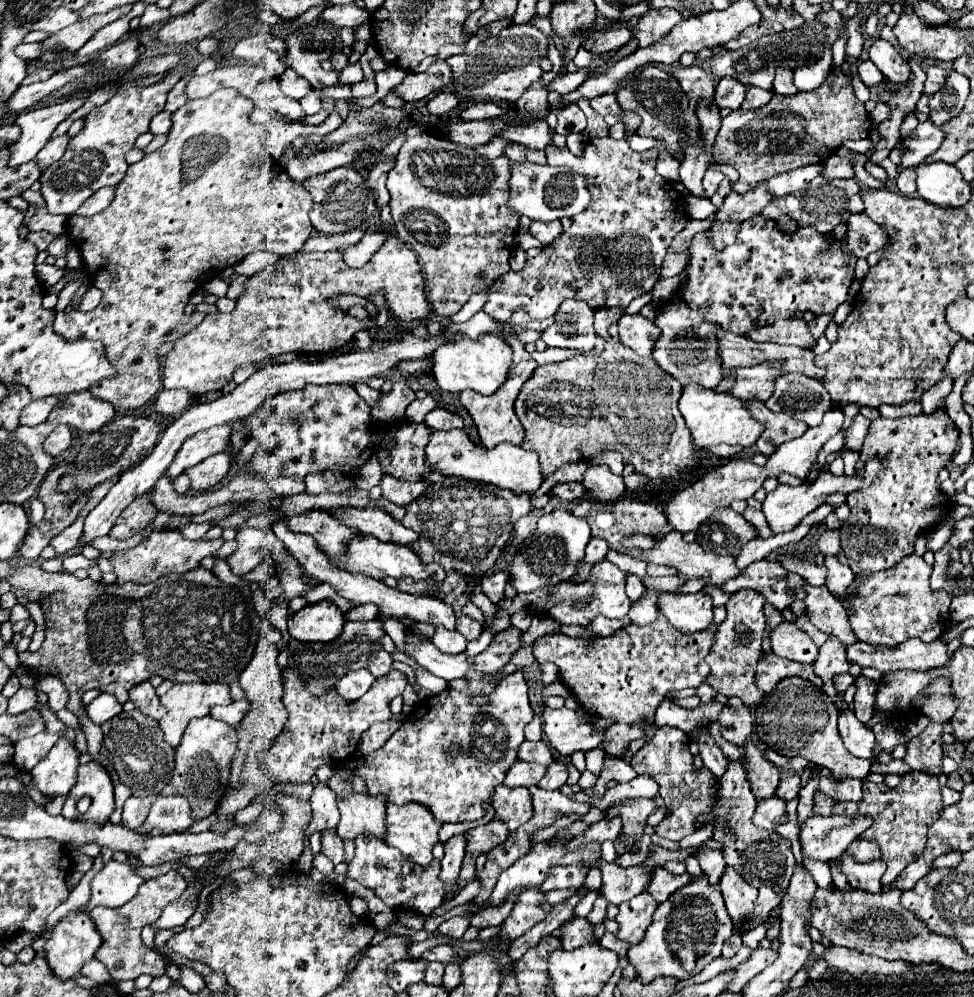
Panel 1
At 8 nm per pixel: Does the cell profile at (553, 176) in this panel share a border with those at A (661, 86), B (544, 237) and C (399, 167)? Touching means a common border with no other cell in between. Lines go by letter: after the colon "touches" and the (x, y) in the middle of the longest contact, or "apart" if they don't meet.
A: apart
B: touches (546, 221)
C: touches (508, 194)

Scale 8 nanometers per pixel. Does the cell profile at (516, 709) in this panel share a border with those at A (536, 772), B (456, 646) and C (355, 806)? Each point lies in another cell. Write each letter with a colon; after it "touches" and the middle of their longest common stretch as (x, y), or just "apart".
A: touches (507, 771)
B: apart
C: touches (377, 796)

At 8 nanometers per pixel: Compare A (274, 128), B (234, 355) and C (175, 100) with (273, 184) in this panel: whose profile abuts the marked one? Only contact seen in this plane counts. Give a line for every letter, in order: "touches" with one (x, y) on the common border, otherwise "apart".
A: touches (265, 147)
B: touches (191, 329)
C: touches (179, 107)

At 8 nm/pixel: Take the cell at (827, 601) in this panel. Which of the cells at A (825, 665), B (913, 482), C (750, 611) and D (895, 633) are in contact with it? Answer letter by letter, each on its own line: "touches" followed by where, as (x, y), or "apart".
A: touches (838, 638)
B: apart
C: apart
D: touches (850, 625)

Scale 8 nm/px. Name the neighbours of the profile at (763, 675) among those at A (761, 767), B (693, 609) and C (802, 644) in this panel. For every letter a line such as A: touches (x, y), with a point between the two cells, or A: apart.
A: apart
B: apart
C: touches (785, 657)

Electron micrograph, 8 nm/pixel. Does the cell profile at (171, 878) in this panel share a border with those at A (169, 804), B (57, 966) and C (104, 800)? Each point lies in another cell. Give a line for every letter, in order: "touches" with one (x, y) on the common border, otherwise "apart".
A: apart
B: touches (97, 932)
C: apart

